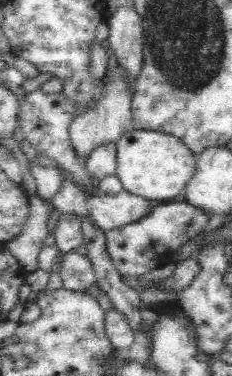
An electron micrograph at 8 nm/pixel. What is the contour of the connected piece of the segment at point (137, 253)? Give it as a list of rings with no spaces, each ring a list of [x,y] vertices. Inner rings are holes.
[[[184,198],[164,201],[144,213],[138,221],[108,230],[105,247],[121,275],[144,275],[150,269],[171,263],[171,254],[202,233],[210,218],[208,212],[188,204]]]

